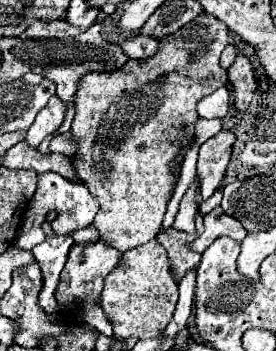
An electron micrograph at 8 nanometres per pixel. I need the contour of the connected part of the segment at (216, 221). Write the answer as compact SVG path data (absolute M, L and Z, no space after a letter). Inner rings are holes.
M215 206L215 208L203 218L203 221L203 234L197 236L197 240L189 244L189 248L191 248L193 252L199 252L199 254L201 254L213 240L217 240L217 238L221 238L221 236L229 236L229 238L233 238L233 240L237 240L237 242L243 242L243 238L247 236L247 230L245 230L235 218L227 216L221 206Z

